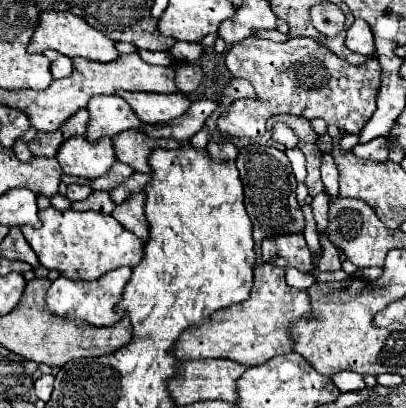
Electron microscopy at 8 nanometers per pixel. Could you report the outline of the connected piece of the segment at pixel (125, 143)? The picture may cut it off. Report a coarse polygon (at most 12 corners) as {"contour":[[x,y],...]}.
{"contour":[[137,129],[113,137],[115,159],[151,173],[157,147],[181,147],[175,139],[151,139]]}

